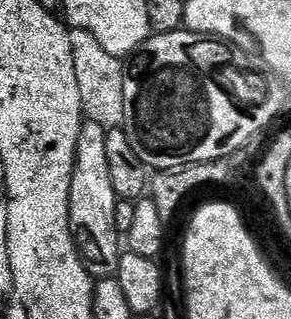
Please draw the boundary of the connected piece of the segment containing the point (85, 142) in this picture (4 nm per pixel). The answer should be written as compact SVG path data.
M88 120L77 139L77 155L73 183L69 195L71 227L77 234L79 256L92 278L114 277L119 269L121 256L121 234L116 226L116 208L120 201L113 191L113 179L109 175L109 159L105 155L107 130L96 122Z

